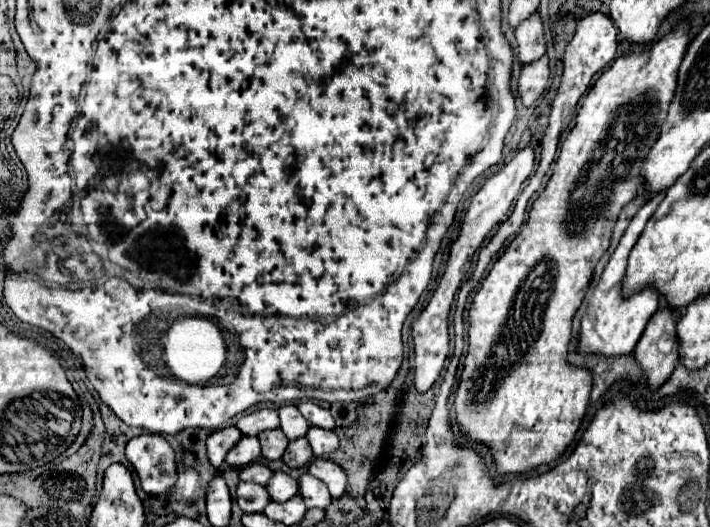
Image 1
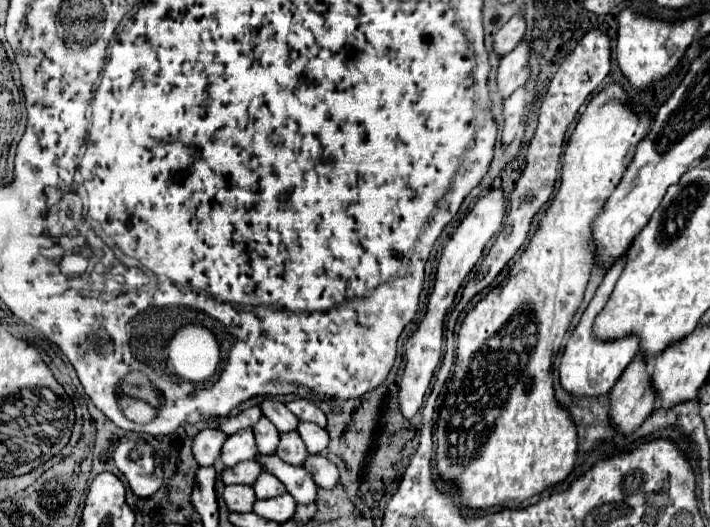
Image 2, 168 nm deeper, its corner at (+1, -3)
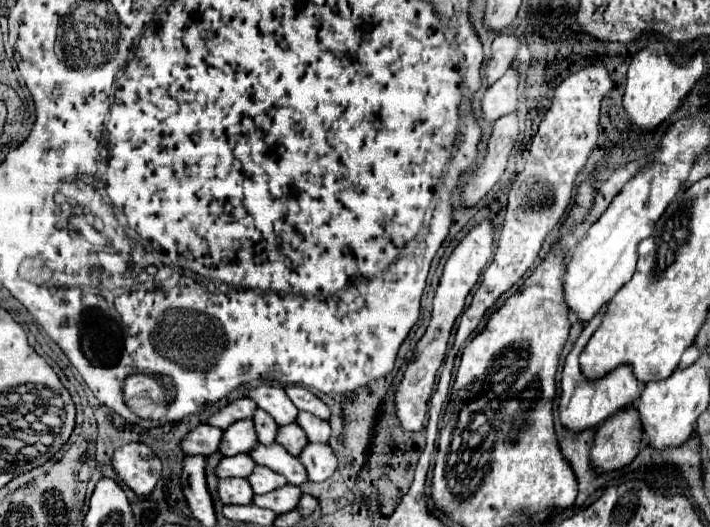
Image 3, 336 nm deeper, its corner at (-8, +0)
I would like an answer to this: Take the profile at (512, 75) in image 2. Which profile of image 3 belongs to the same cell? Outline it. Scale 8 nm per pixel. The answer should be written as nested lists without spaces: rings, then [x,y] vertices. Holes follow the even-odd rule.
[[[511,67],[499,81],[495,81],[483,95],[483,115],[493,123],[501,115],[515,111],[519,101],[519,71]]]

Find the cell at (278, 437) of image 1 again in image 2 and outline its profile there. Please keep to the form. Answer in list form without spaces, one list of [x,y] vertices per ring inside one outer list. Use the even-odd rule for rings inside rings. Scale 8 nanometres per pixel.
[[[260,418],[260,422],[256,422],[256,426],[252,426],[254,430],[254,438],[256,438],[256,446],[260,454],[274,454],[278,442],[280,442],[280,432],[276,430],[276,426],[272,422],[268,422],[268,418]]]

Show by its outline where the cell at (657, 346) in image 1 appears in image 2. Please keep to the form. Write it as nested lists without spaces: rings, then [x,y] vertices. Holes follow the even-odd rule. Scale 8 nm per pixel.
[[[636,356],[610,390],[610,420],[620,434],[630,436],[656,408],[646,360]]]

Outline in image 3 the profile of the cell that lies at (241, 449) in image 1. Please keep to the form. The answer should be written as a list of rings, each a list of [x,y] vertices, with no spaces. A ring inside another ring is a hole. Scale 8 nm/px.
[[[241,419],[241,423],[233,423],[233,427],[225,429],[219,451],[225,457],[233,457],[237,453],[249,453],[257,445],[257,433],[253,419]]]

